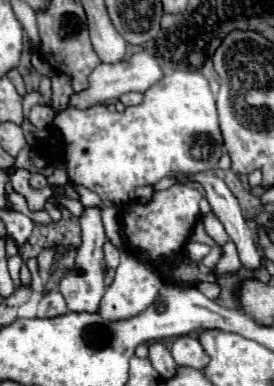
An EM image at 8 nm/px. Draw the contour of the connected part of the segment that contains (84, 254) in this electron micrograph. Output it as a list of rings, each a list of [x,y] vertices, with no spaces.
[[[86,208],[86,212],[80,218],[82,224],[82,246],[78,250],[78,258],[76,264],[70,272],[64,274],[64,278],[60,280],[60,292],[66,298],[68,310],[70,312],[98,312],[100,300],[104,296],[104,276],[102,276],[102,268],[104,268],[104,256],[102,256],[102,246],[106,242],[106,234],[104,234],[104,226],[100,220],[100,210],[98,208]]]

